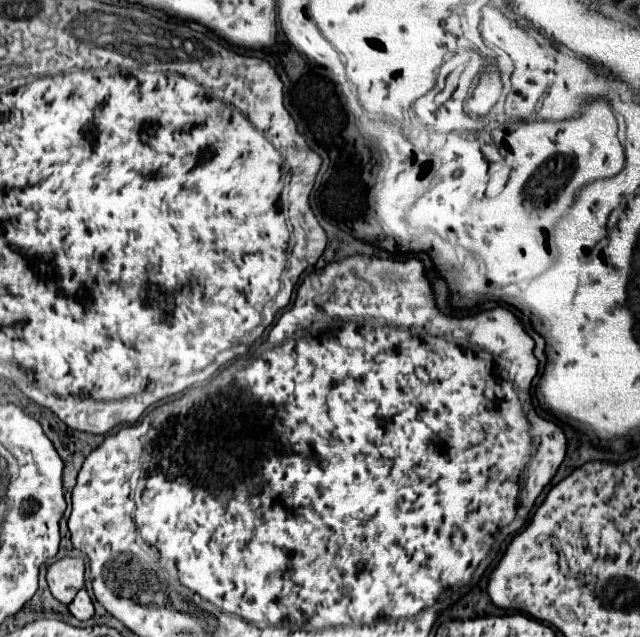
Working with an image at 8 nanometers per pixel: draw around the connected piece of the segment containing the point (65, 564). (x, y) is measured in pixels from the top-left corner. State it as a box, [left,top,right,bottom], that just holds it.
[47,557,85,605]

